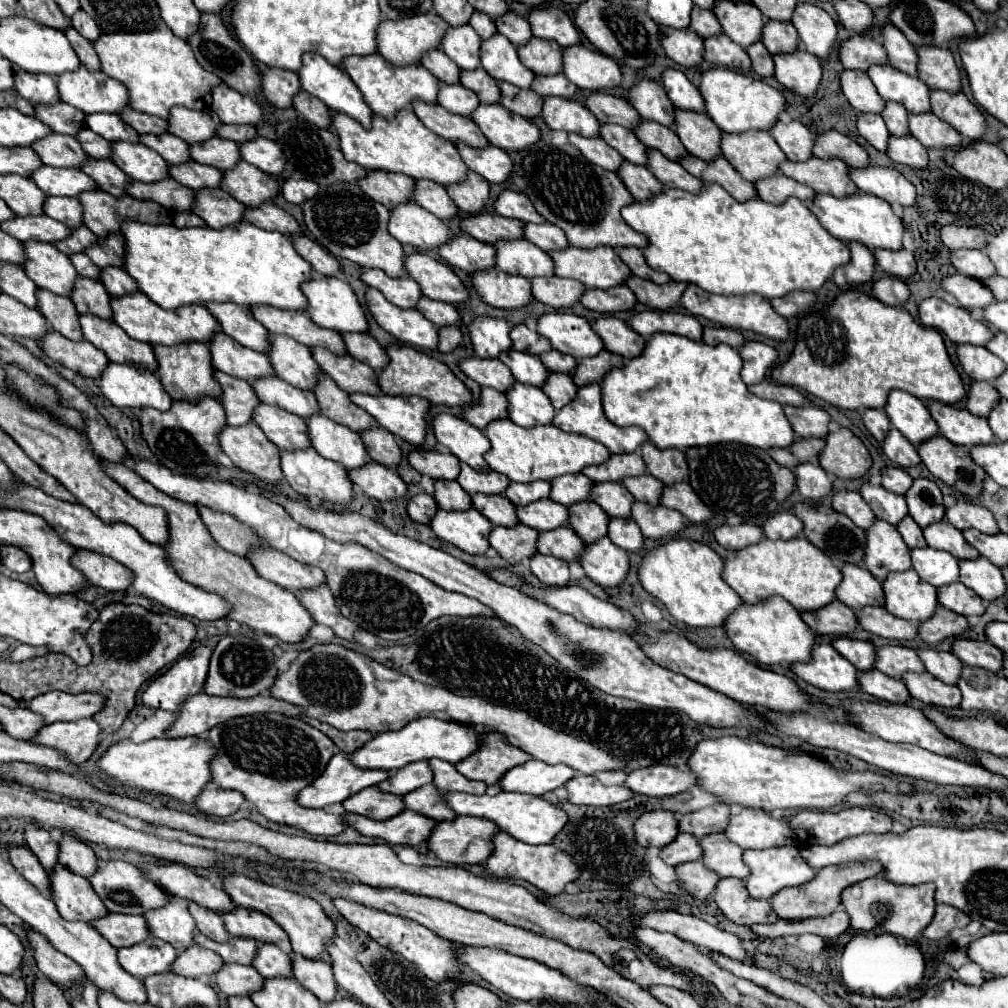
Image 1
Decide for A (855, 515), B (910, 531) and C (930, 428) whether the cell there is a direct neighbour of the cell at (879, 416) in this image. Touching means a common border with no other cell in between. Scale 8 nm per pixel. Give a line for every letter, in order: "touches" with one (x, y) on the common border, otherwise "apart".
A: apart
B: apart
C: touches (887, 416)

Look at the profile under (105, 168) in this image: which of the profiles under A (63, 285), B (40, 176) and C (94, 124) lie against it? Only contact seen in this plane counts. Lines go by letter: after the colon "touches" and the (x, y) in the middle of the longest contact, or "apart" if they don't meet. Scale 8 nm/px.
A: apart
B: touches (90, 176)
C: apart

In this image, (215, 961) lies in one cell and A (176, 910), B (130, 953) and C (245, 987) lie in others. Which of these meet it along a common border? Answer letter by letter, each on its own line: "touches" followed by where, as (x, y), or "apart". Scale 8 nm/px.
A: touches (186, 948)
B: touches (173, 962)
C: touches (216, 971)

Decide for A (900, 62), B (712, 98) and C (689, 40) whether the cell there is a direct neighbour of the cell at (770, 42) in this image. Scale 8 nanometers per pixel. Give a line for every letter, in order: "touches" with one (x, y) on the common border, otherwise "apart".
A: apart
B: apart
C: apart

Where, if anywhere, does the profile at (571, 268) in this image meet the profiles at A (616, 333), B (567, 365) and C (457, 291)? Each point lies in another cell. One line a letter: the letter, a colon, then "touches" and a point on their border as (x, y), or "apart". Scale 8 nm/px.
A: apart
B: apart
C: apart

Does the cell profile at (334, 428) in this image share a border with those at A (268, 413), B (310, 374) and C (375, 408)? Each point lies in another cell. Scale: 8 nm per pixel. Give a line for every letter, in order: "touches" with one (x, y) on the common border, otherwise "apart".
A: touches (307, 432)
B: apart
C: apart

